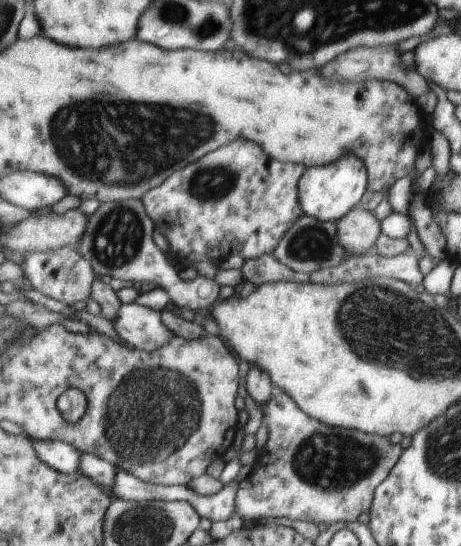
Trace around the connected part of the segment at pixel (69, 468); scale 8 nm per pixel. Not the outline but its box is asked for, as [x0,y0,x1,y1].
[36,441,82,474]

